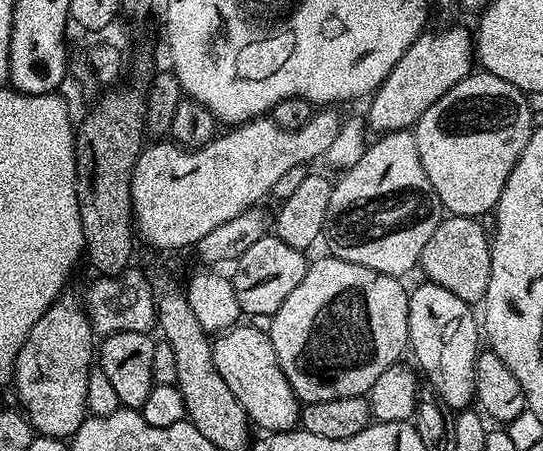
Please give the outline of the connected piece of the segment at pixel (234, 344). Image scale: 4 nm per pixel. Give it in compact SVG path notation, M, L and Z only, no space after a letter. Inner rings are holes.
M239 323L225 333L213 338L212 359L220 371L224 383L243 405L244 411L255 426L262 431L284 433L293 429L300 421L300 402L288 379L284 379L284 371L280 371L276 359L276 347L272 347L272 339L265 328L257 329L254 325Z

